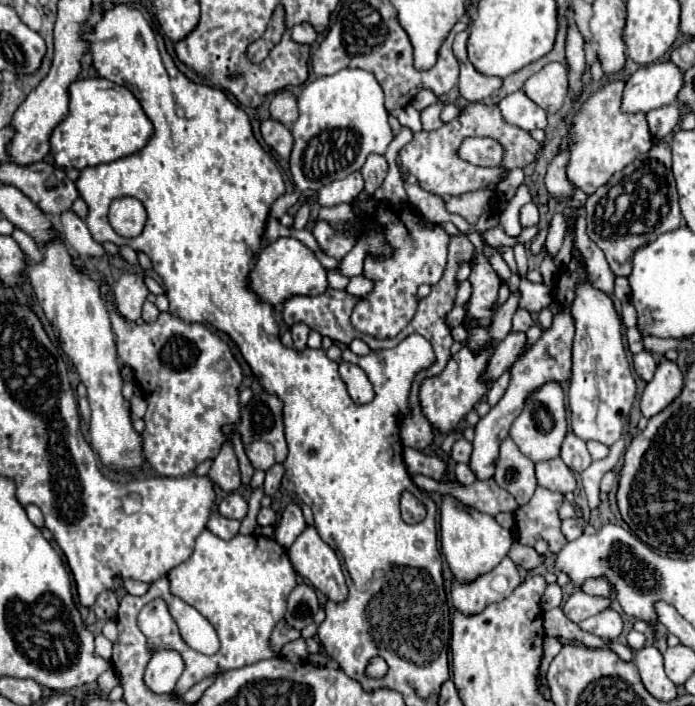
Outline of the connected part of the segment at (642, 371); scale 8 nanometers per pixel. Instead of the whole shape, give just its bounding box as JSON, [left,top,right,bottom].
[633,350,657,382]

